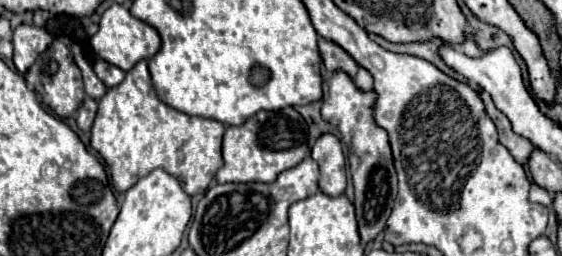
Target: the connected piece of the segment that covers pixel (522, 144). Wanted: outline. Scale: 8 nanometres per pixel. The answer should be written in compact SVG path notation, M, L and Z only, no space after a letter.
M481 91L479 95L481 95L483 103L485 103L487 115L491 117L491 121L495 123L495 127L497 127L497 131L499 131L499 143L509 149L509 153L513 155L513 159L515 159L517 163L527 165L527 155L531 155L533 145L531 145L527 139L523 139L523 137L519 137L519 135L515 135L515 133L511 131L511 123L507 123L507 117L491 103L491 95L487 95L487 91Z

